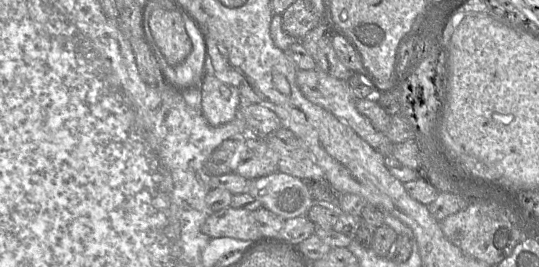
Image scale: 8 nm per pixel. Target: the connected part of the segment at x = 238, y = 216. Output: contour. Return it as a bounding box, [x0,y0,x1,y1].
[202,206,260,241]

